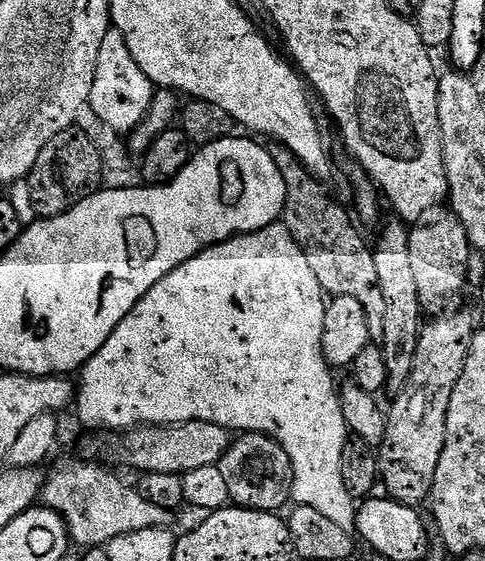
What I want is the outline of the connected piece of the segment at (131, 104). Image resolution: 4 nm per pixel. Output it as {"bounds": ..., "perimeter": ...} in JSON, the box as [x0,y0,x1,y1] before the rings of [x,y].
{"bounds":[89,26,156,134],"perimeter":[[[112,26],[105,34],[105,42],[101,42],[101,50],[97,54],[97,70],[93,78],[89,112],[109,131],[130,134],[145,118],[156,91],[145,70],[141,70],[141,66],[133,62],[133,54],[129,54],[129,46],[125,46],[121,30]]]}

